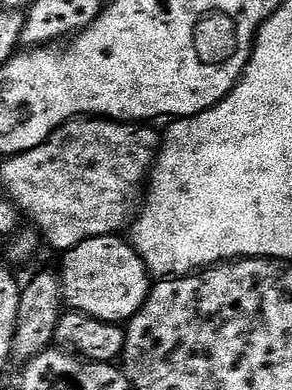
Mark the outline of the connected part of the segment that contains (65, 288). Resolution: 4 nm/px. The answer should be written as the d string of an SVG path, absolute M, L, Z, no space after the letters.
M118 235L93 237L65 250L60 284L65 304L71 310L101 321L126 323L142 308L150 295L152 281L133 245L120 238Z

